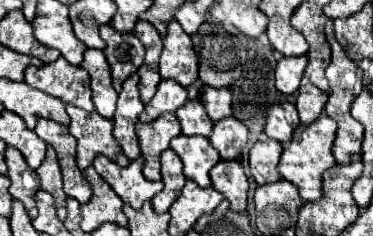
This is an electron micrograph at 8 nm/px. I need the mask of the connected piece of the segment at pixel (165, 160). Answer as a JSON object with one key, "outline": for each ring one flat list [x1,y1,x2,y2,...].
{"outline":[[165,149,161,153,161,175,163,175,163,183,165,189,161,193,157,193,153,197,153,209,157,213,165,213,169,211,171,203,179,197,183,185,185,185,185,175,183,175,183,163,179,159,179,155,171,149]]}

